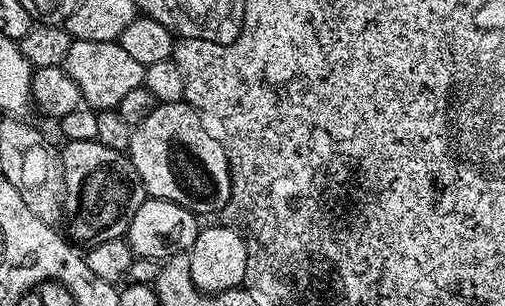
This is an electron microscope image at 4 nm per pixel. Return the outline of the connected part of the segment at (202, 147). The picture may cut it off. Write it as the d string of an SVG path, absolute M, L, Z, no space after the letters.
M158 103L150 116L135 125L127 155L152 199L170 200L201 218L208 212L224 213L231 198L229 153L207 134L201 115L189 104Z

